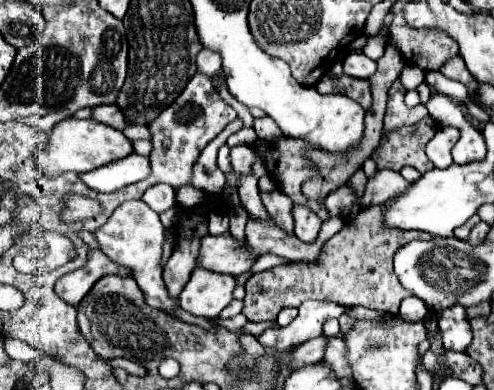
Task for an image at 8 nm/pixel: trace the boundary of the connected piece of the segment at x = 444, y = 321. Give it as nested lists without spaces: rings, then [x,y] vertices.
[[[453,305],[439,313],[439,331],[443,347],[449,351],[465,351],[471,343],[471,325],[461,305]]]

